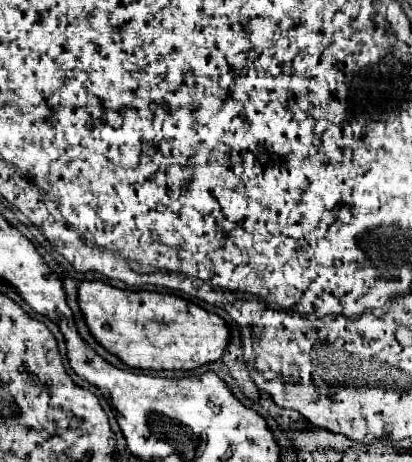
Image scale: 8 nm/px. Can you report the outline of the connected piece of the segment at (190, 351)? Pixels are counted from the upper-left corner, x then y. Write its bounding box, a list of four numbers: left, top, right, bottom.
[78,282,230,370]

